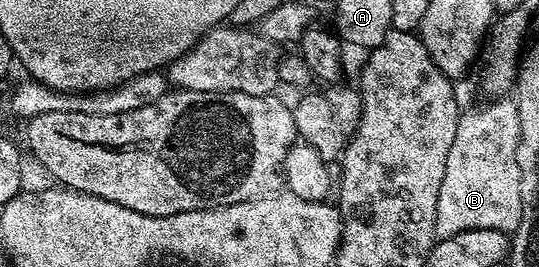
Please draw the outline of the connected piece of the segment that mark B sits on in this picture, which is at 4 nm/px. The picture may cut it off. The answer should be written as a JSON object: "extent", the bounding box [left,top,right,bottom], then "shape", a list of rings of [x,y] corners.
{"extent":[434,99,522,240],"shape":[[[500,99],[483,105],[458,118],[455,141],[448,150],[443,185],[436,202],[439,225],[435,225],[434,236],[438,240],[477,228],[512,233],[522,219],[522,173],[518,163],[521,126],[517,104]]]}

